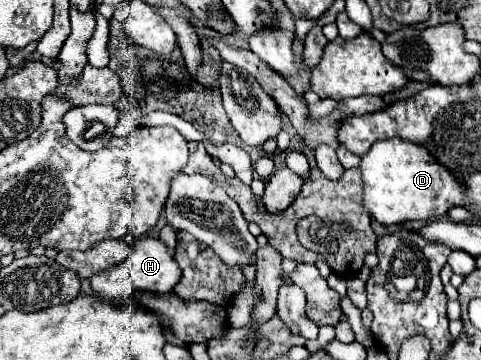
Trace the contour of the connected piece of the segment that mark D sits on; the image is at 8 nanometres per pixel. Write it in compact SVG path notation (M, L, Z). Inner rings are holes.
M403 139L377 141L371 151L361 157L363 207L381 225L403 221L427 221L447 213L449 207L461 205L461 187L453 183L453 175L445 171L423 147Z

